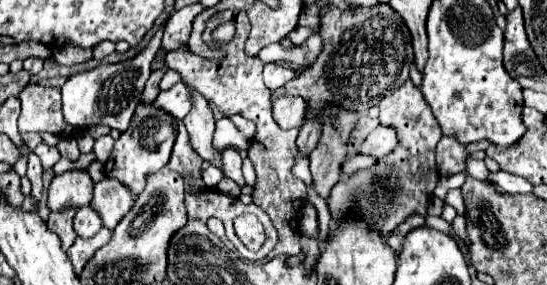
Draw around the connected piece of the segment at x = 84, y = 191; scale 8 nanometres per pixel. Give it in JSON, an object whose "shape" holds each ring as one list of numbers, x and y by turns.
{"shape":[[72,170,52,178,48,188,48,208,50,212,62,212,66,208,80,208,92,202,94,182,86,170]]}

